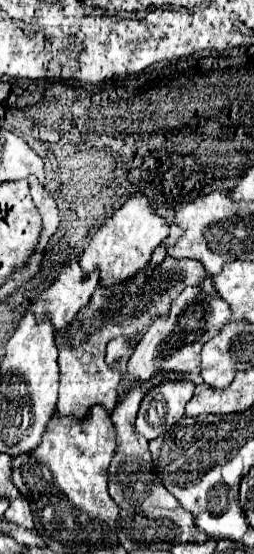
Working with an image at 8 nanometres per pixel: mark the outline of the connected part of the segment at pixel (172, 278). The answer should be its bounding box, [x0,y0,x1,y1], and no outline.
[58,255,206,419]

